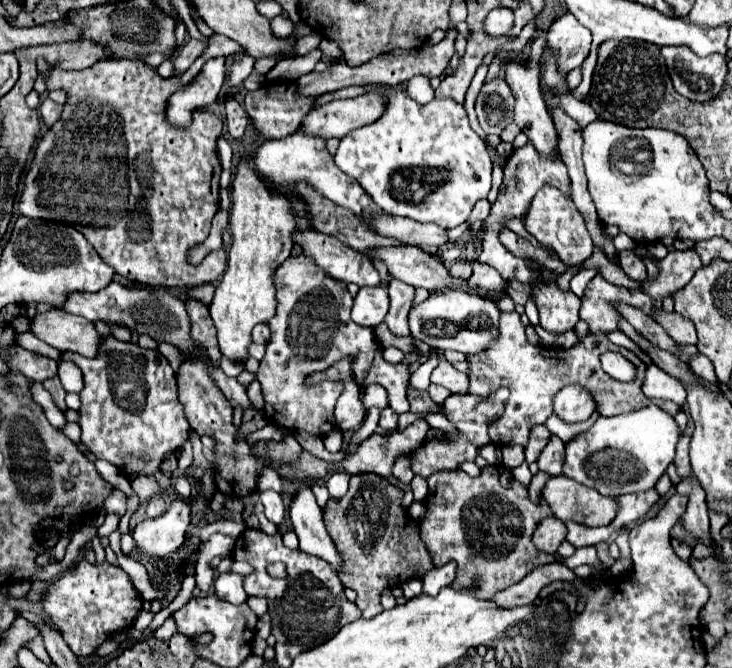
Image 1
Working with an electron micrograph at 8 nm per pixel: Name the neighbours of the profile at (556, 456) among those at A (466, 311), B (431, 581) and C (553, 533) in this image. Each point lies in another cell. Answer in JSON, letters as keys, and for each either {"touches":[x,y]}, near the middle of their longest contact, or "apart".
{"A":"apart","B":"apart","C":"apart"}

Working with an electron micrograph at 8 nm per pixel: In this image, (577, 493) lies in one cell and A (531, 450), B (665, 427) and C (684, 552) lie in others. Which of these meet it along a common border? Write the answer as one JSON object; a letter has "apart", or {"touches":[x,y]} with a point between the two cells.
{"A":"apart","B":{"touches":[588,486]},"C":"apart"}

